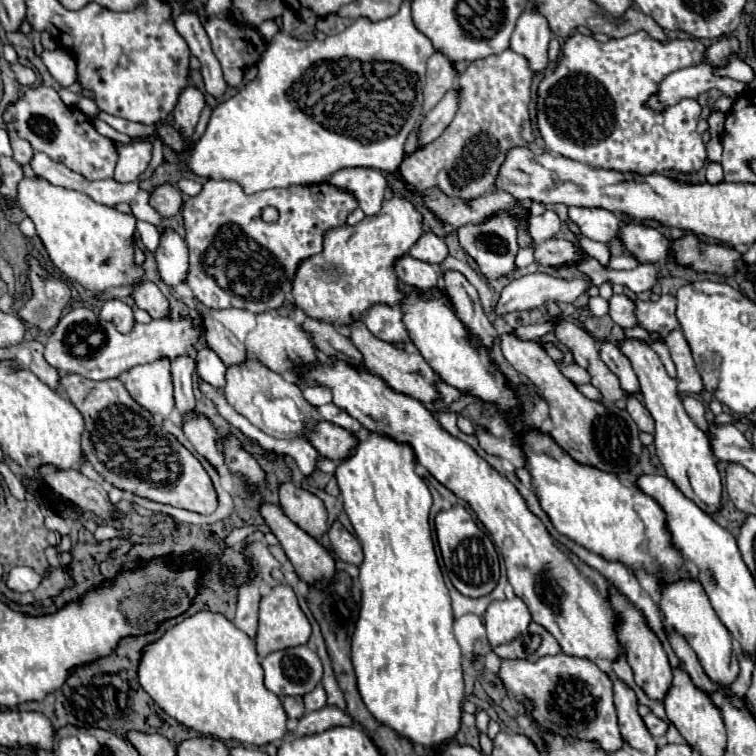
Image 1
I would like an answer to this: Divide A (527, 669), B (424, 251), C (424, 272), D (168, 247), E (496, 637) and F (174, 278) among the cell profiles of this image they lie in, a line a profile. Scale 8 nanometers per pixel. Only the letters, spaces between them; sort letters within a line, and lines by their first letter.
A
B
C
D F
E

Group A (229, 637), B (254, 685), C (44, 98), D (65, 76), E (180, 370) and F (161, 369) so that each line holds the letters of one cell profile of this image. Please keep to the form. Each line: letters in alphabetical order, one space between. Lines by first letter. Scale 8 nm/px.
A B
C
D
E
F

